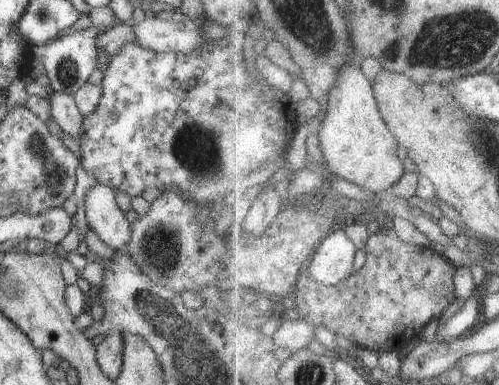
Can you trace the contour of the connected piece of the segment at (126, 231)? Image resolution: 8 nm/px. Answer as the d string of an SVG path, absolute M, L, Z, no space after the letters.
M97 183L85 193L83 201L89 230L112 249L123 249L130 240L131 228L116 204L114 190Z

